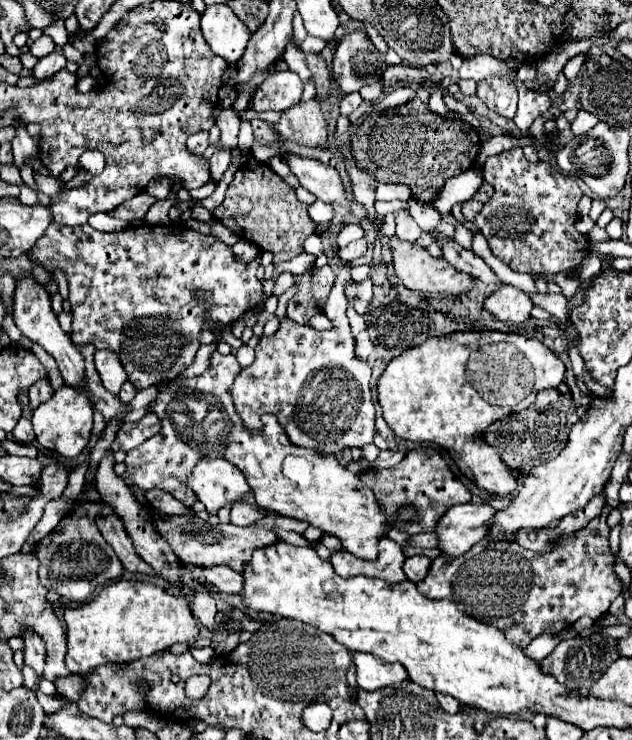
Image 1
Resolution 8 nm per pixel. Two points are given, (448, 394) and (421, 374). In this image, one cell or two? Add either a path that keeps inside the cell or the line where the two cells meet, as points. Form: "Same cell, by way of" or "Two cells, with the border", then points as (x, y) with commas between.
Same cell, by way of (434, 382)

